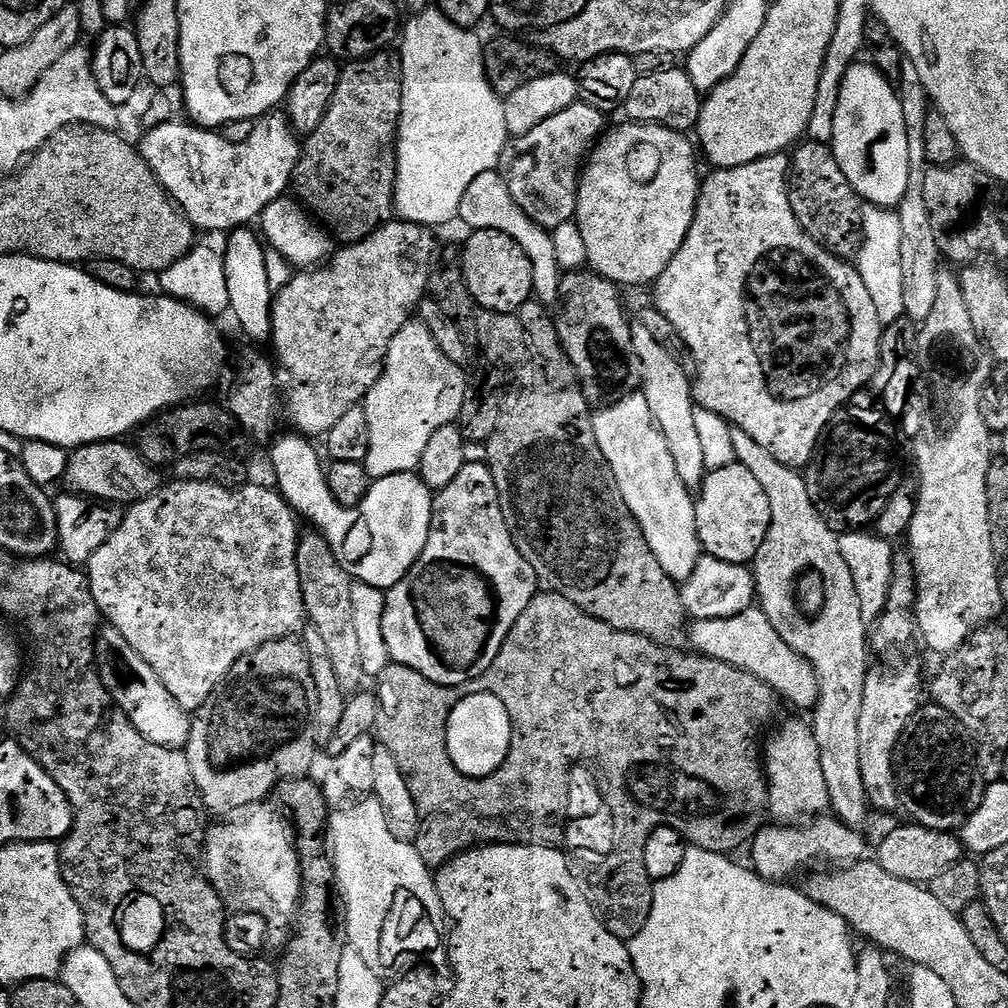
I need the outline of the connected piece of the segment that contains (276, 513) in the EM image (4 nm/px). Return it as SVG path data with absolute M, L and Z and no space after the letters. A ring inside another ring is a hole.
M173 479L171 483L165 483L150 498L138 501L125 511L124 520L118 526L118 530L114 530L108 541L98 546L98 550L88 560L86 575L88 589L94 594L94 602L100 608L101 617L111 627L119 630L122 638L126 638L126 642L130 642L132 649L142 658L142 662L146 662L146 666L150 666L150 670L158 674L162 686L166 686L166 690L174 694L174 702L178 702L178 706L192 714L211 698L212 693L234 666L234 662L258 650L258 646L266 642L291 637L295 633L292 631L305 623L304 599L296 561L296 546L300 543L302 532L301 529L296 529L296 513L275 487L263 488L255 482L249 482L239 488L223 488L210 482L193 480Z

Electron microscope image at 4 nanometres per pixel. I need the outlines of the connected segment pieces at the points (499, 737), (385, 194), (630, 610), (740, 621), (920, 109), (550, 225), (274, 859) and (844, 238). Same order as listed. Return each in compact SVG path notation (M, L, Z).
M469 692L461 696L450 718L445 721L447 750L457 772L472 779L493 776L507 765L508 751L512 741L512 719L489 692Z
M392 50L375 52L373 56L368 56L364 60L354 60L345 63L340 73L340 81L334 92L333 100L330 102L321 124L313 130L312 133L306 136L300 149L300 161L294 170L291 183L294 192L296 188L296 193L294 193L295 199L303 204L305 209L307 209L341 245L347 246L349 244L356 244L359 240L365 240L370 234L374 234L382 225L389 223L389 221L393 219L396 206L396 135L400 129L400 115L402 114L403 77L402 62L400 61L399 55Z
M525 306L516 312L485 312L477 311L474 316L476 320L476 336L480 339L480 348L484 351L484 356L492 364L497 364L500 368L508 371L508 389L502 392L501 417L498 419L497 429L493 436L488 439L488 459L486 461L488 468L494 474L494 486L498 486L498 502L502 506L502 518L506 518L506 526L526 562L534 570L537 581L545 589L558 592L565 596L574 606L578 606L586 614L606 622L613 630L622 630L623 632L633 632L639 636L650 638L656 644L665 646L675 645L676 640L685 639L686 613L684 603L680 601L680 590L677 581L670 579L666 572L662 570L661 563L655 558L653 550L646 542L639 524L626 502L622 498L622 490L614 478L612 468L608 465L608 459L602 454L598 446L596 437L596 425L594 423L594 412L590 407L587 398L584 396L584 389L576 378L576 371L572 369L572 363L568 360L568 355L564 352L564 347L560 344L560 339L556 333L556 326L553 317L548 317L549 309L544 306Z
M759 606L747 608L742 614L734 614L730 618L695 621L690 628L690 640L691 636L691 647L699 655L710 656L748 672L770 686L777 697L784 699L785 696L796 708L815 709L816 700L820 697L820 684L816 681L812 663L782 642L778 630L770 626L770 618L766 618Z
M907 59L901 68L898 91L902 102L902 118L906 118L906 138L910 142L910 182L898 209L902 222L902 298L905 317L909 321L923 322L930 318L930 310L934 310L938 278L942 271L942 253L934 238L934 226L930 226L930 210L926 210L926 170L930 165L926 158L925 131L930 101L922 86L922 78L918 75L918 66Z
M577 102L566 106L562 114L546 118L542 126L534 126L534 130L509 139L502 150L498 171L504 177L514 202L518 202L520 209L538 226L551 230L573 223L582 165L606 131L604 120L605 113Z
M265 802L263 804L251 804L242 810L232 813L231 816L221 819L216 822L216 825L207 829L204 838L204 855L202 857L202 867L208 873L208 881L214 886L214 890L220 895L221 900L233 913L249 912L250 914L258 914L268 924L268 940L271 943L283 945L286 940L286 933L291 929L295 919L296 911L300 905L300 859L296 853L296 838L294 829L287 819L271 803Z
M808 140L791 153L788 197L794 218L798 218L802 230L806 230L818 246L840 260L852 262L859 257L864 245L862 210L865 201L860 199L854 186L850 186L846 174L842 174L842 166L838 166L829 145Z

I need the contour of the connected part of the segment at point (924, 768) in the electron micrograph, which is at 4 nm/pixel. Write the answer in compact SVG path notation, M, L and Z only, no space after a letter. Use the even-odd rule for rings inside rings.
M935 702L921 703L920 709L912 715L910 722L906 722L906 730L902 730L900 741L896 743L892 769L896 772L896 793L900 796L899 807L901 809L905 808L905 810L912 815L909 817L911 817L915 823L921 824L923 828L933 828L939 832L952 832L953 830L959 830L963 828L964 823L971 818L974 814L974 810L978 810L978 806L982 806L982 798L984 797L984 789L986 785L982 778L982 774L976 765L976 749L973 741L970 739L969 732L967 732L967 730L958 722L958 718L954 718L954 714L950 714L946 711L941 704Z

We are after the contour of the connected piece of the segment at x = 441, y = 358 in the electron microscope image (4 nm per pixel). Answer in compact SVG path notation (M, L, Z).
M409 322L405 328L398 330L394 342L390 342L380 381L369 390L362 401L366 422L370 422L370 450L363 465L373 480L403 472L416 472L422 462L422 454L425 453L434 433L442 426L459 421L463 400L470 389L470 384L464 381L464 372L460 366L441 352L423 322Z

